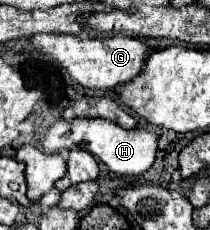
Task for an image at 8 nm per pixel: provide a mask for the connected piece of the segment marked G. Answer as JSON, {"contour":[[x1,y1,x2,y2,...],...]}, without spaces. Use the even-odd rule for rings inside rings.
{"contour":[[37,34,37,36,31,36,29,42,41,54,51,56,61,66,65,66,75,82,79,82,83,88,91,88,91,90,115,88,117,84,123,84,129,78,135,78,143,66,145,54,151,52,151,48,147,44,143,44,141,40,123,36,123,34,109,36,109,38,89,38,89,36,81,36,81,34,77,34,77,36]]}

